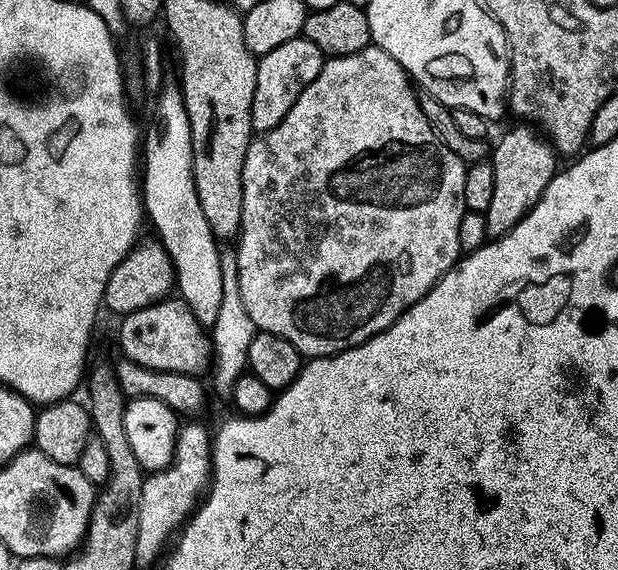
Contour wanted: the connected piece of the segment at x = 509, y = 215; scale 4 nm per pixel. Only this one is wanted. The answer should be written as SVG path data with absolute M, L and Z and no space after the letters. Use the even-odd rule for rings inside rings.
M516 126L501 138L490 152L494 170L494 199L483 213L489 237L506 235L542 198L546 186L558 171L557 153L535 127Z

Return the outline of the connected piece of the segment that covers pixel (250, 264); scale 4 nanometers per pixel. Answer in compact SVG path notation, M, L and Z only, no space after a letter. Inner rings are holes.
M369 46L358 54L325 59L322 70L294 102L290 114L266 134L253 139L242 166L242 218L238 229L240 245L236 248L236 268L240 271L238 295L244 303L251 327L272 332L299 350L304 358L336 358L347 348L359 349L371 336L391 326L412 304L417 304L431 288L461 259L459 223L465 214L464 161L438 138L420 109L420 97L402 65L394 62L386 50ZM272 284L276 287L276 304L272 301Z

